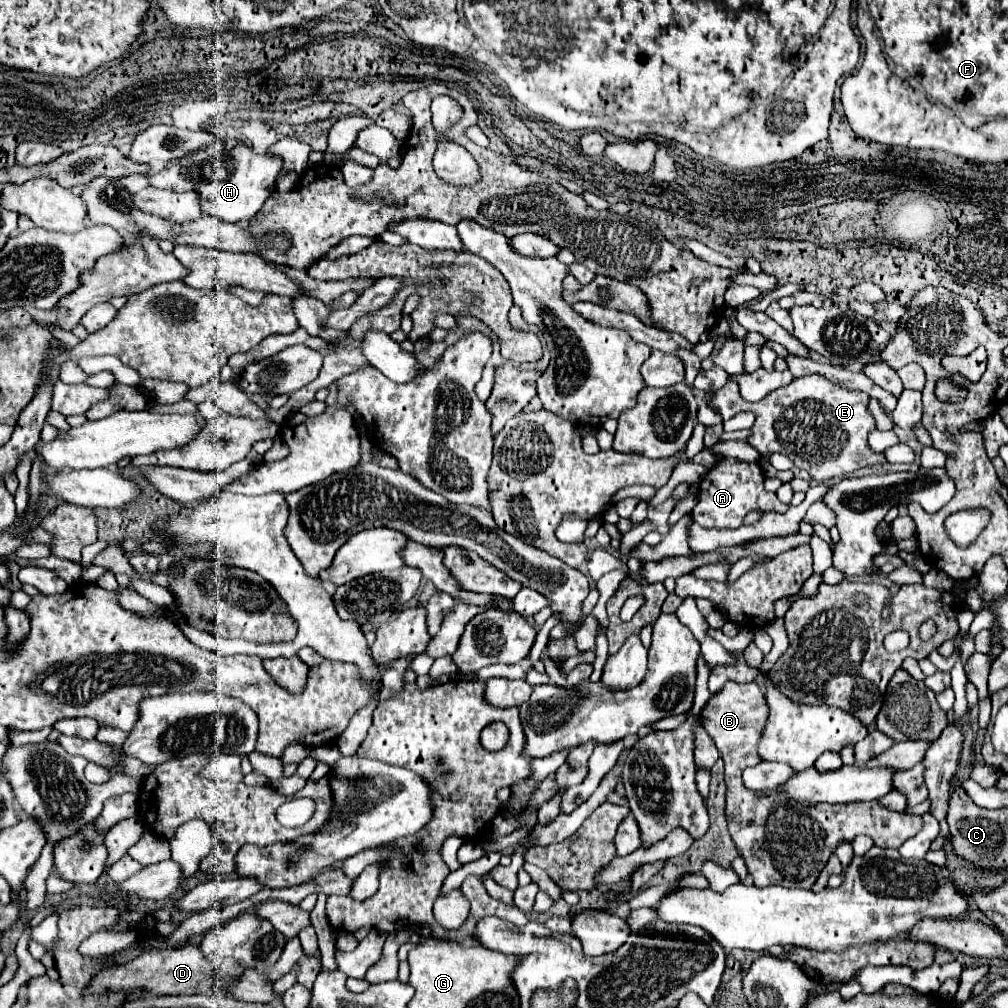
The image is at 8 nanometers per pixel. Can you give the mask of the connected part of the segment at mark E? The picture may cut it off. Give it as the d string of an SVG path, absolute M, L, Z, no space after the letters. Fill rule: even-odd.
M811 374L795 378L789 386L769 392L755 404L745 402L737 382L729 380L721 390L707 394L707 402L721 416L733 416L743 410L753 412L755 424L751 428L749 444L761 454L779 452L789 456L797 468L805 468L817 482L885 462L883 454L877 456L867 446L867 434L875 428L875 420L865 408L865 394L861 390L841 388L823 376Z

